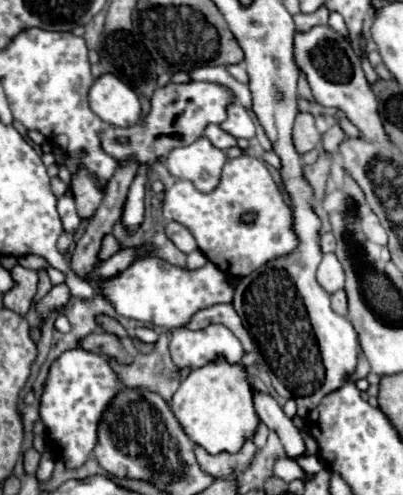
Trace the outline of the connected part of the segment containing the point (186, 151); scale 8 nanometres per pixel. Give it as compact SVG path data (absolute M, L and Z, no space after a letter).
M199 137L195 143L171 151L165 165L173 177L193 181L199 191L209 193L217 187L225 161L225 151L213 147L207 137Z

